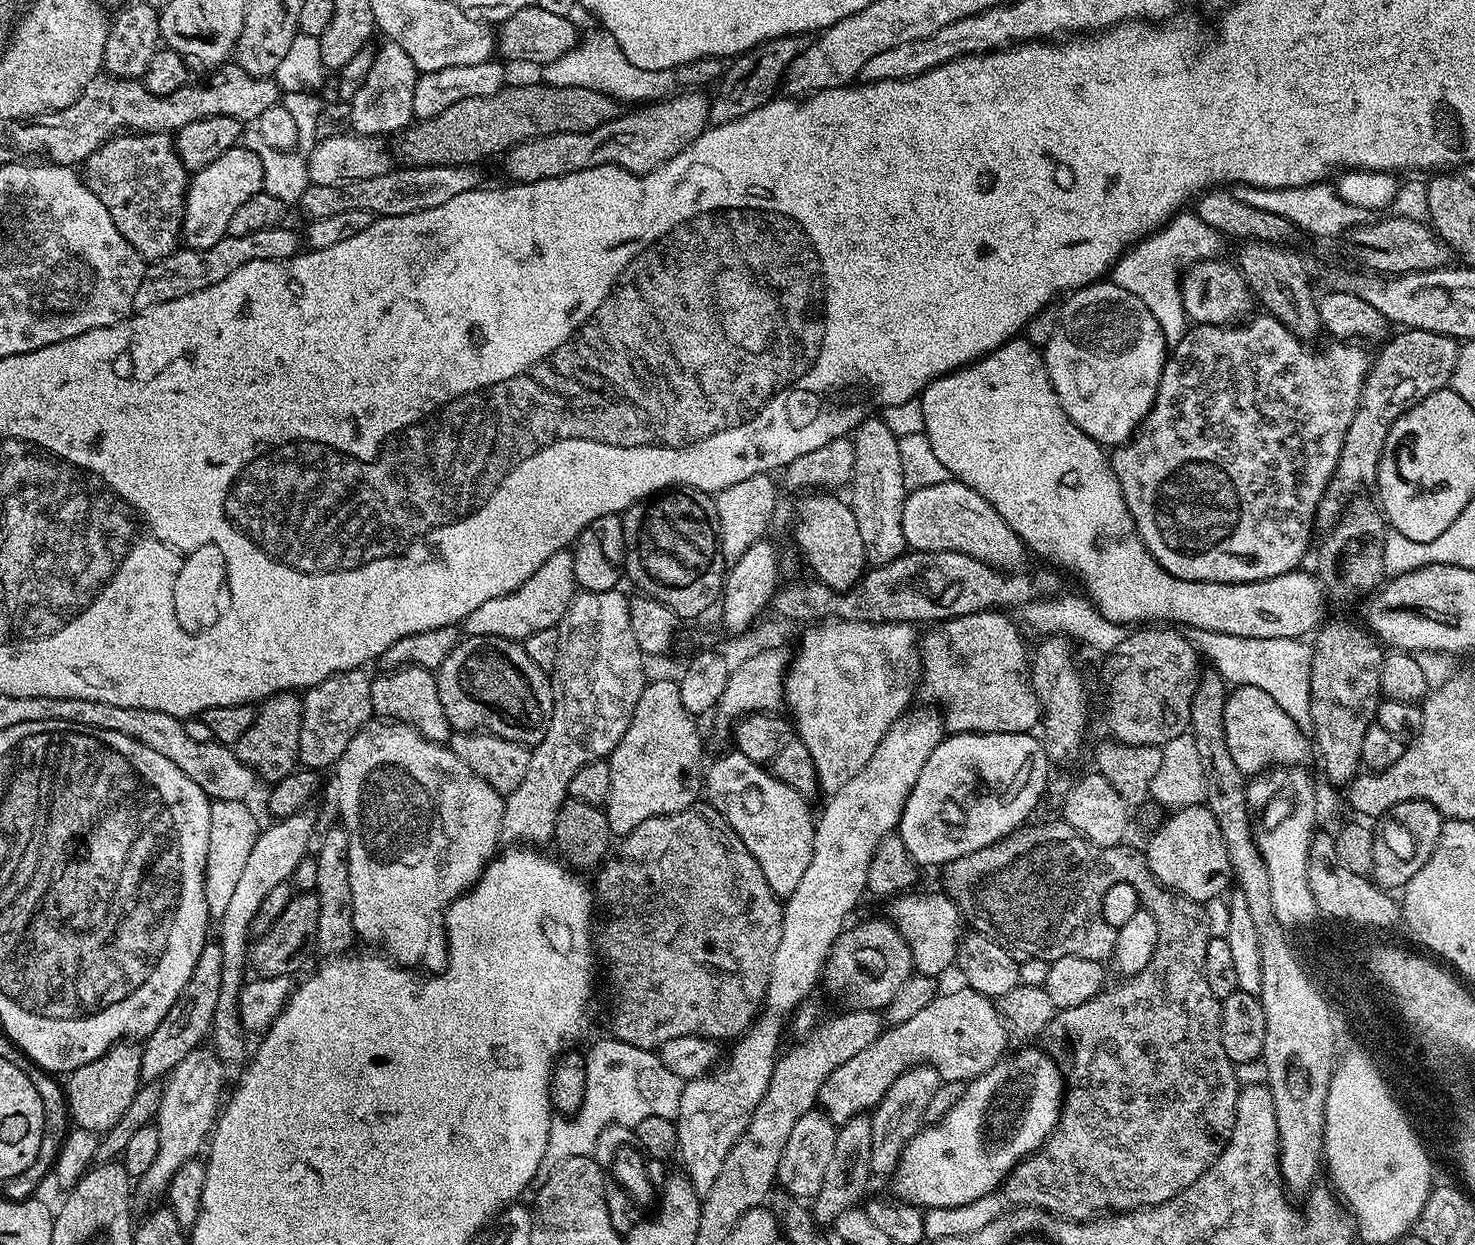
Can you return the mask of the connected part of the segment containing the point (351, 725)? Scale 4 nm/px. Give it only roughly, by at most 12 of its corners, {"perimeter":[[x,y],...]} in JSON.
{"perimeter":[[357,666],[303,693],[300,764],[331,769],[373,719]]}

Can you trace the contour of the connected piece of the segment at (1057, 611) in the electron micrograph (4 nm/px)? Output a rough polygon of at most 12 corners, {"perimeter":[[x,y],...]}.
{"perimeter":[[1085,595],[1031,600],[1008,615],[1025,637],[1066,635],[1104,654],[1125,638]]}

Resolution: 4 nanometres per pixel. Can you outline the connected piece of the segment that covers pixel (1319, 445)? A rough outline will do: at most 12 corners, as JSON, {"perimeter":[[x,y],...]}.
{"perimeter":[[1197,324],[1110,452],[1172,576],[1301,567],[1370,367]]}

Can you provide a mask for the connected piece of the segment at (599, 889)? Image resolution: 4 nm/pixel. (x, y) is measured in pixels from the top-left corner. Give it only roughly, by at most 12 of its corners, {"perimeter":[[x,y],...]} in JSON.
{"perimeter":[[716,807],[599,869],[611,1035],[731,1041],[781,897]]}

